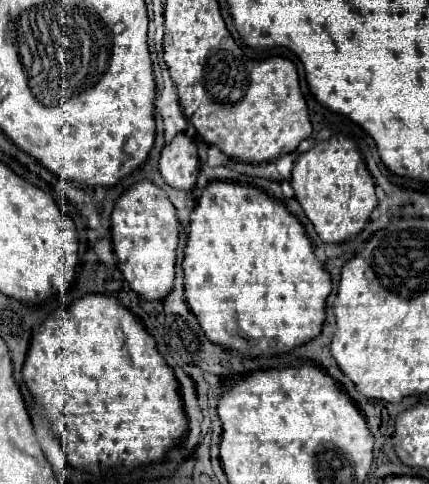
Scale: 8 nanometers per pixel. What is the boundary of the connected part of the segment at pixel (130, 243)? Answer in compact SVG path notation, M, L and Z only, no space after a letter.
M139 181L123 193L111 215L111 235L119 269L129 287L147 301L165 299L175 281L179 219L163 189L151 181Z

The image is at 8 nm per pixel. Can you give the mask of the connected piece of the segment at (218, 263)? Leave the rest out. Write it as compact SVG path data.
M213 181L203 189L185 245L185 301L195 313L203 333L217 345L241 351L245 357L283 355L319 337L325 323L325 301L331 293L331 277L313 255L303 225L287 207L265 191L229 181Z

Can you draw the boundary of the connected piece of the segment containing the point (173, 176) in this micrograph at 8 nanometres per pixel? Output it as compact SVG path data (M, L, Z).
M179 133L179 137L165 145L159 159L159 171L165 183L179 191L191 191L195 187L199 175L199 155L195 143L185 133Z

